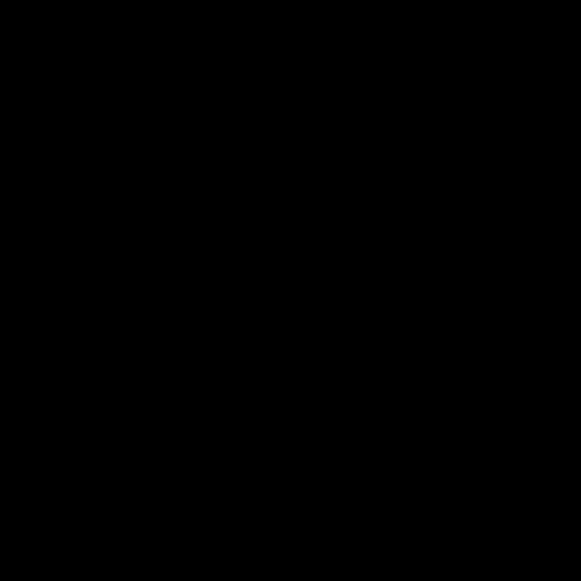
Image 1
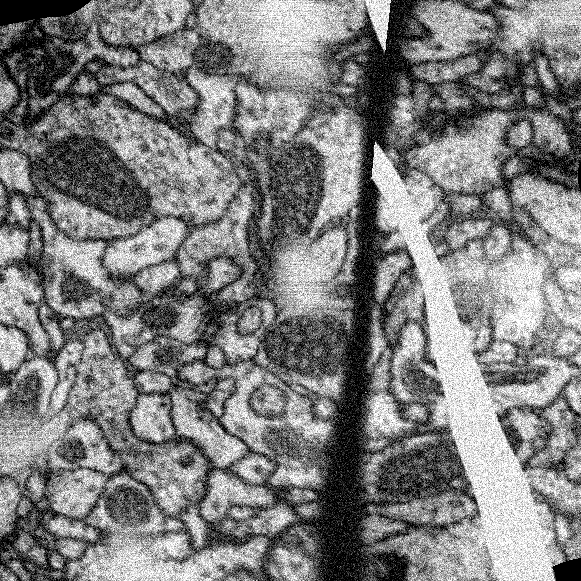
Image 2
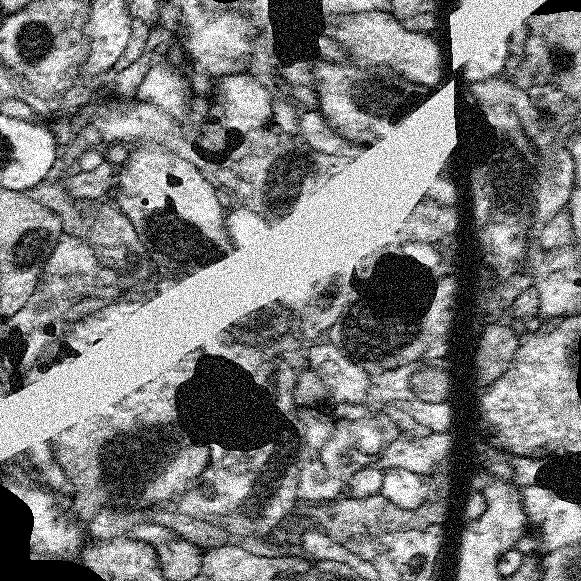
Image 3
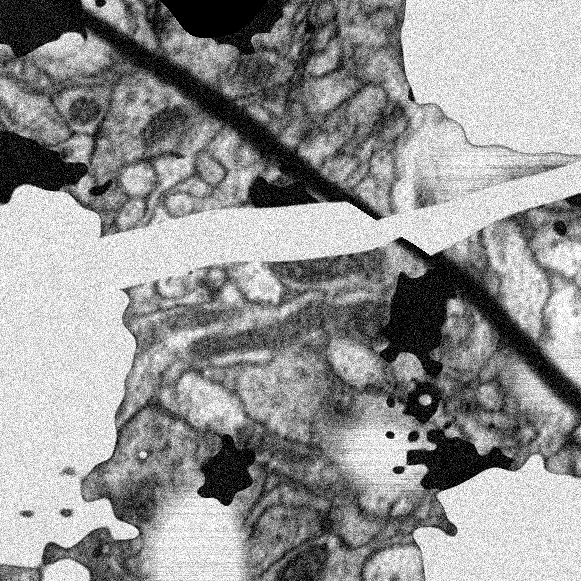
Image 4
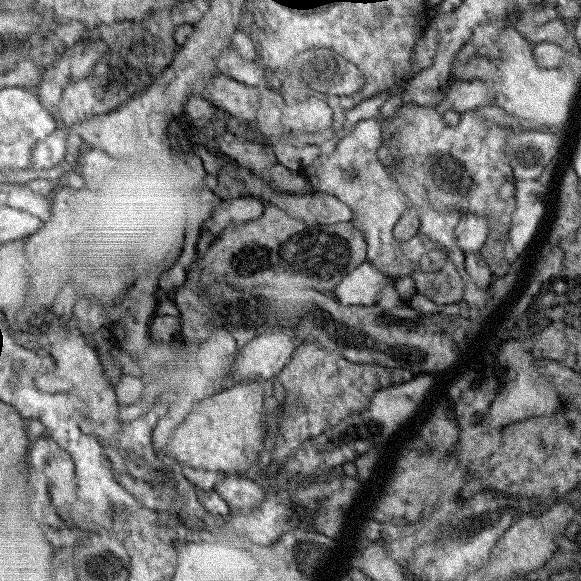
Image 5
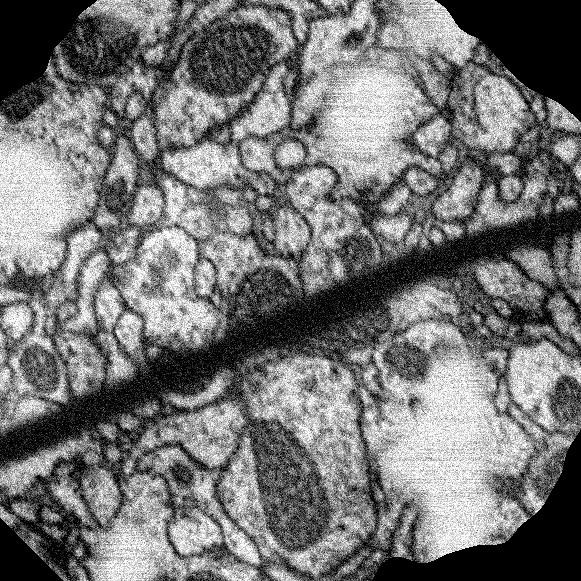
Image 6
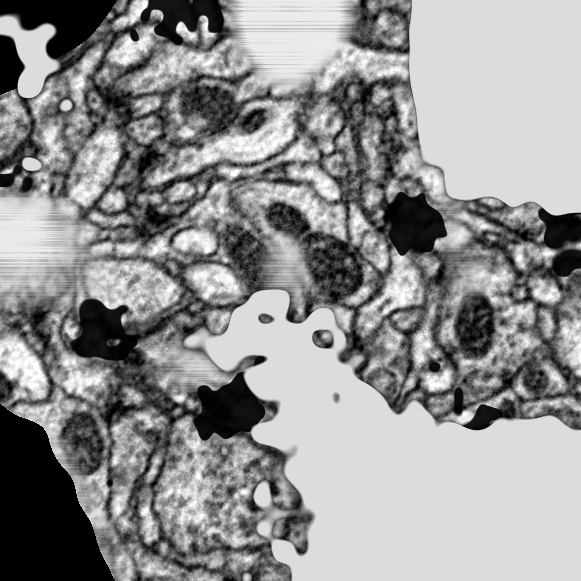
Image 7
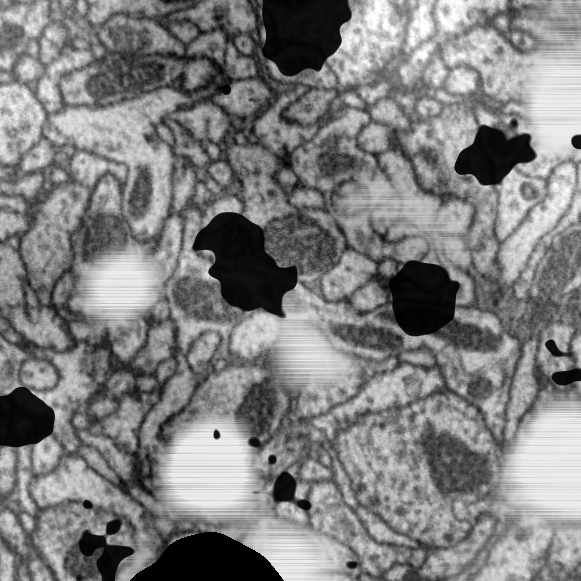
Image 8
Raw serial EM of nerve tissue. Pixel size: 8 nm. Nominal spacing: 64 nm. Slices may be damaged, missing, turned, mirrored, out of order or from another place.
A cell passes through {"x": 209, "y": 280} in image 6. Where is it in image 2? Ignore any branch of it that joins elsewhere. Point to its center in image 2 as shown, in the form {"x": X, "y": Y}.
{"x": 324, "y": 408}

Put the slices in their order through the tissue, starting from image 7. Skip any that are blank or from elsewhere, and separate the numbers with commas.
7, 5, 4, 8, 3, 2, 6

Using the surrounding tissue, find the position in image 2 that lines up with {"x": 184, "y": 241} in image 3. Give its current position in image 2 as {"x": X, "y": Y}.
{"x": 304, "y": 186}

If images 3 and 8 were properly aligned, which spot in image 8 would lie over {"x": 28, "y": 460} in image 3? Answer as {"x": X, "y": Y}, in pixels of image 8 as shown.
{"x": 465, "y": 566}

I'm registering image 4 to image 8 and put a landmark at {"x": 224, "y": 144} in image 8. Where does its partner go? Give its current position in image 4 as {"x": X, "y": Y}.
{"x": 338, "y": 139}

